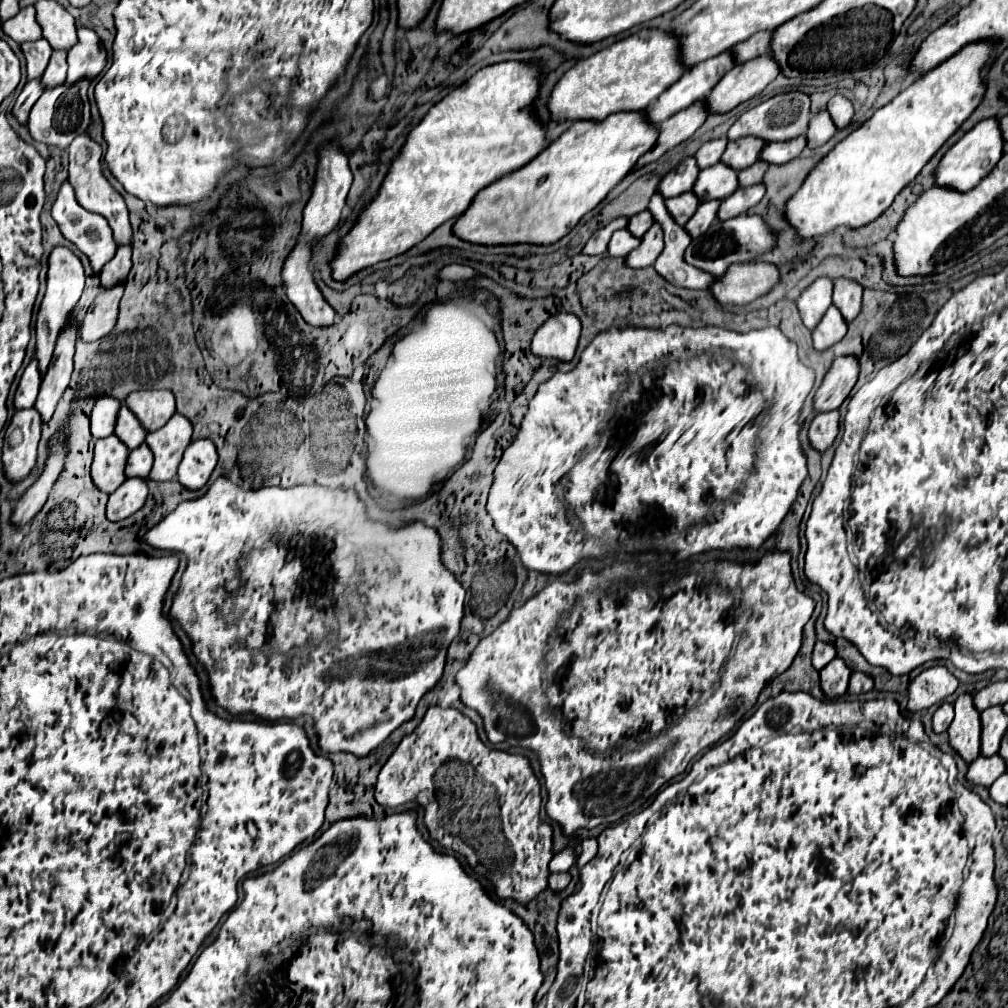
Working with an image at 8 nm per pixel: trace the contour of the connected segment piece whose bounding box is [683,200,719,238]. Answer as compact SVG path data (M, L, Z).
M709 200L709 202L701 202L697 212L691 216L691 220L683 226L685 232L691 236L691 238L697 238L701 234L707 232L707 228L711 226L711 222L715 220L717 216L717 208L719 208L719 200Z

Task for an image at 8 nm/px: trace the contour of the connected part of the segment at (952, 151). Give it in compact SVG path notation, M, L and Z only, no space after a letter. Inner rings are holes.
M987 118L973 126L963 138L959 138L957 144L953 144L945 156L941 158L939 166L935 168L935 186L941 188L953 188L955 192L969 192L981 178L985 178L993 166L999 162L1003 154L1003 142L1001 142L1001 130L997 128L997 118Z

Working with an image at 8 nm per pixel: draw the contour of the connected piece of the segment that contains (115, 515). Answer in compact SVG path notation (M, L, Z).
M129 478L125 480L111 496L107 502L107 518L111 522L125 520L133 516L147 500L147 482L143 478Z

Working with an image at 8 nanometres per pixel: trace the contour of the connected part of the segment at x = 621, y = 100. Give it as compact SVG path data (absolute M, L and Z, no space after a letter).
M641 30L611 44L597 54L579 60L555 84L547 110L555 124L575 120L605 120L613 112L641 112L657 100L687 68L679 62L677 38L665 30Z

